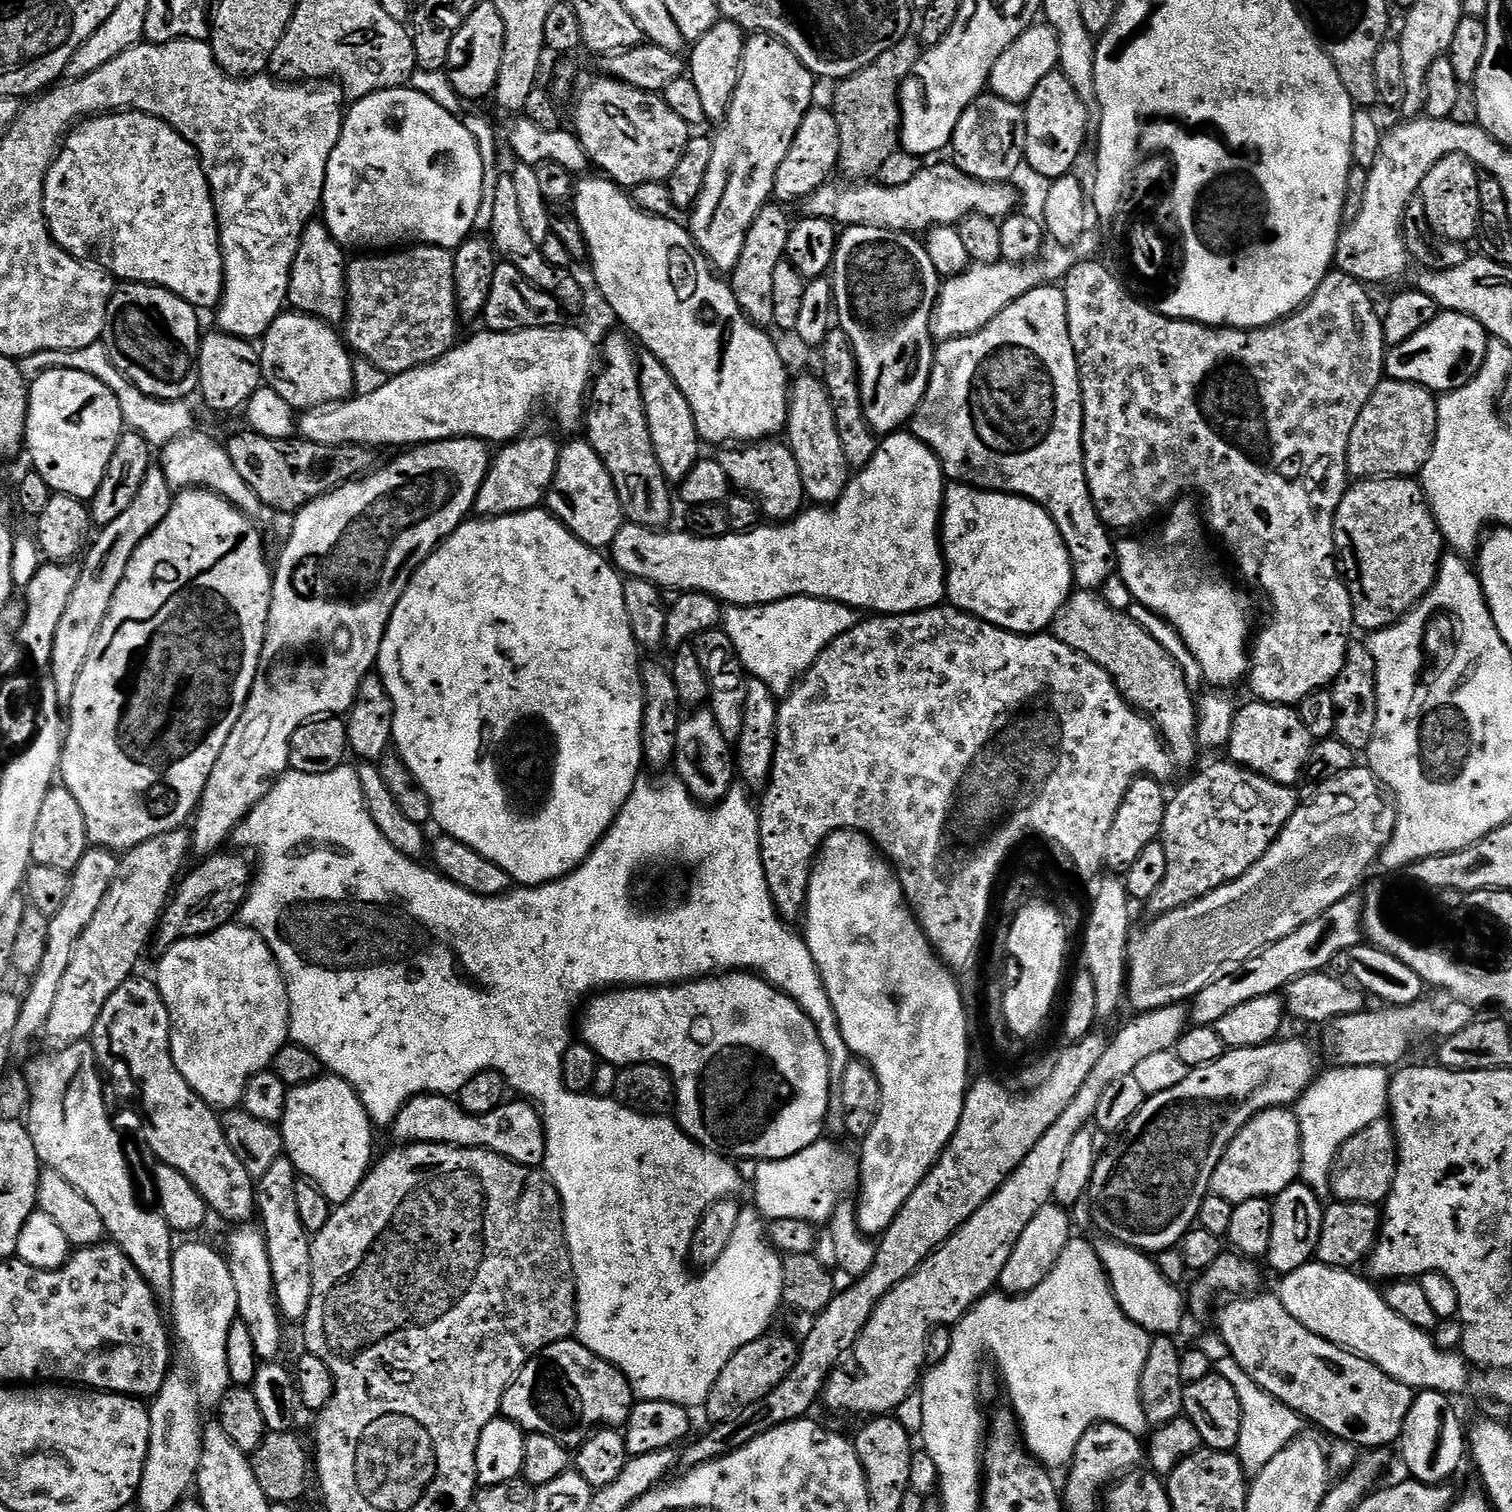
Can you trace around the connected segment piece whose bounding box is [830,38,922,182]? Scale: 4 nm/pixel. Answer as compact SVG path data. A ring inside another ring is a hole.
M909 38L900 40L886 54L878 54L870 66L858 70L854 75L847 76L835 85L836 93L832 96L830 111L838 122L838 162L836 167L839 175L844 175L848 182L872 182L876 180L878 170L886 163L886 158L900 148L900 109L898 107L898 93L900 83L912 71L918 62L922 45L919 39Z

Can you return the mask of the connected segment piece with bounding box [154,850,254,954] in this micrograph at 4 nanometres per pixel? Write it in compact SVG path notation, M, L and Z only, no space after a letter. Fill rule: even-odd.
M224 850L201 859L200 865L175 885L174 895L169 899L154 933L154 948L156 944L157 953L163 954L180 940L193 940L205 936L215 928L223 928L237 919L240 908L248 896L254 868L251 863L248 865L248 860L244 857L247 855L228 851Z

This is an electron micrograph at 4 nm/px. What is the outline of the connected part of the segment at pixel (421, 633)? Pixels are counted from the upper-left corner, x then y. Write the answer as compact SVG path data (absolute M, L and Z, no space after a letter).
M543 507L532 508L529 512L519 512L513 516L493 516L491 518L476 518L471 522L465 522L459 528L455 528L441 544L413 572L408 584L404 587L402 598L398 598L398 606L394 606L394 614L386 626L386 634L382 638L380 653L376 659L376 668L380 681L386 686L388 696L392 700L394 710L394 726L392 738L395 751L406 762L406 766L414 774L414 778L426 790L426 794L432 803L432 820L440 827L439 831L446 836L452 836L458 842L470 846L482 858L494 862L511 880L520 886L539 886L551 884L553 880L563 880L594 851L598 842L608 833L612 827L612 821L622 810L622 806L630 798L632 788L641 775L640 768L644 764L644 743L642 742L642 726L644 725L644 686L640 683L640 666L642 656L638 651L638 645L634 634L630 630L630 618L626 614L626 602L624 601L624 580L621 573L606 559L603 551L586 546L571 532L566 525L556 519L551 512Z

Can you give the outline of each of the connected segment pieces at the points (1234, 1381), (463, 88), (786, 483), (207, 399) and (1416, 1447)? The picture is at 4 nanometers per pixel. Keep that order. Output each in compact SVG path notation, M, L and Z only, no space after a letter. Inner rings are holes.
M1221 1356L1221 1360L1217 1359L1214 1364L1215 1375L1226 1378L1226 1382L1234 1386L1242 1406L1242 1430L1238 1434L1238 1446L1234 1454L1240 1459L1245 1476L1251 1478L1263 1470L1274 1454L1281 1452L1288 1443L1301 1435L1302 1418L1290 1406L1278 1402L1278 1398L1259 1388L1250 1374L1246 1374L1246 1370L1242 1370L1242 1366L1238 1366L1231 1356Z
M490 2L480 3L466 22L452 34L446 75L454 91L465 101L491 97L496 91L498 66L502 66L504 27L498 10Z
M748 442L743 446L732 446L724 450L729 452L719 453L718 459L722 470L726 470L729 485L737 493L753 497L765 521L787 522L795 520L806 504L802 474L787 443L772 443L776 442Z
M219 330L205 335L196 356L196 374L199 395L204 395L204 404L216 412L236 412L245 407L248 399L262 386L260 353L255 343L225 336Z
M1420 1390L1415 1393L1410 1414L1402 1426L1398 1441L1400 1456L1408 1467L1407 1475L1423 1484L1443 1484L1451 1481L1451 1476L1466 1460L1466 1424L1460 1421L1456 1408L1443 1392Z

